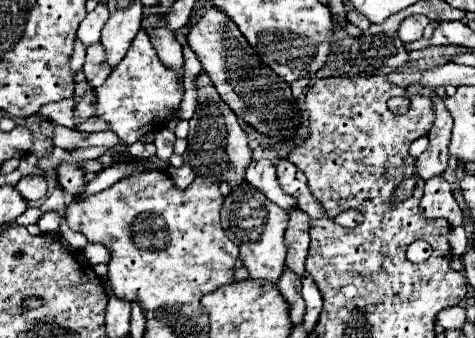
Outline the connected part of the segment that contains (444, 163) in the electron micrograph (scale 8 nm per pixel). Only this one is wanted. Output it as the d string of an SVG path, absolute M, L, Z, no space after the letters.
M434 97L434 109L436 109L436 121L428 135L430 145L416 159L416 177L422 177L424 181L442 175L448 167L448 141L452 133L452 115L448 113L442 97Z

